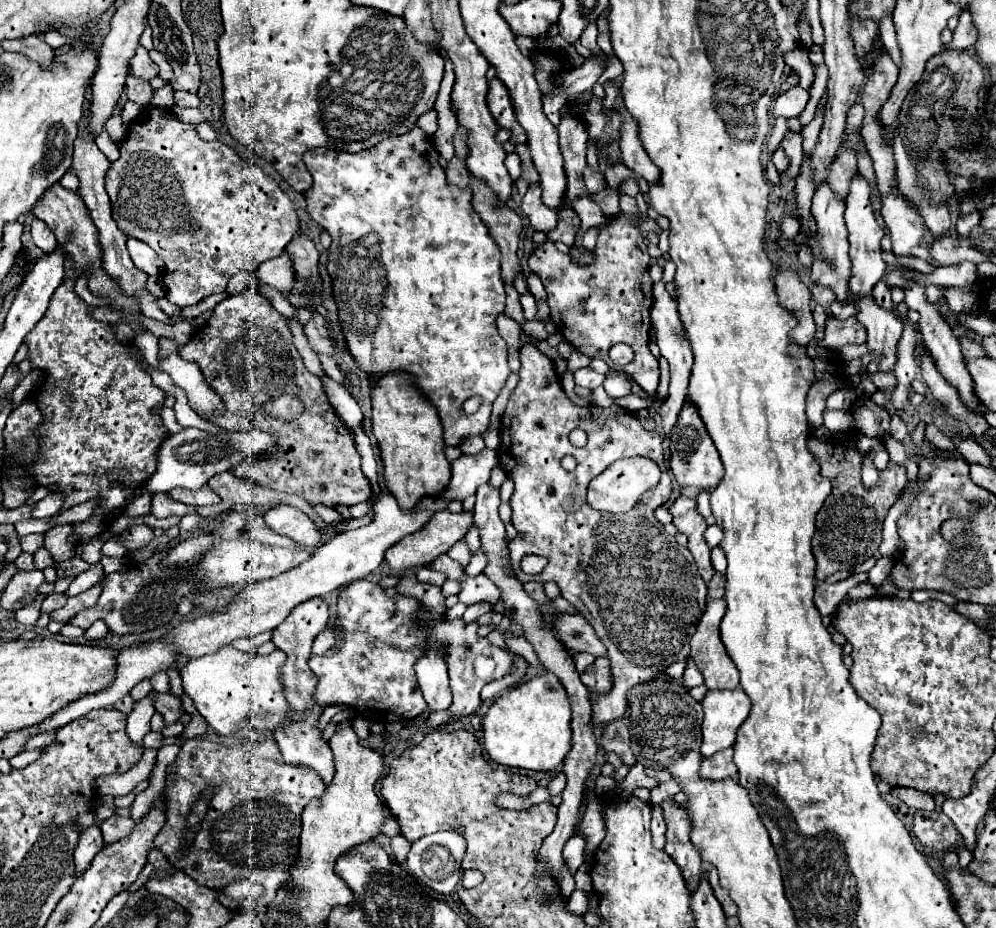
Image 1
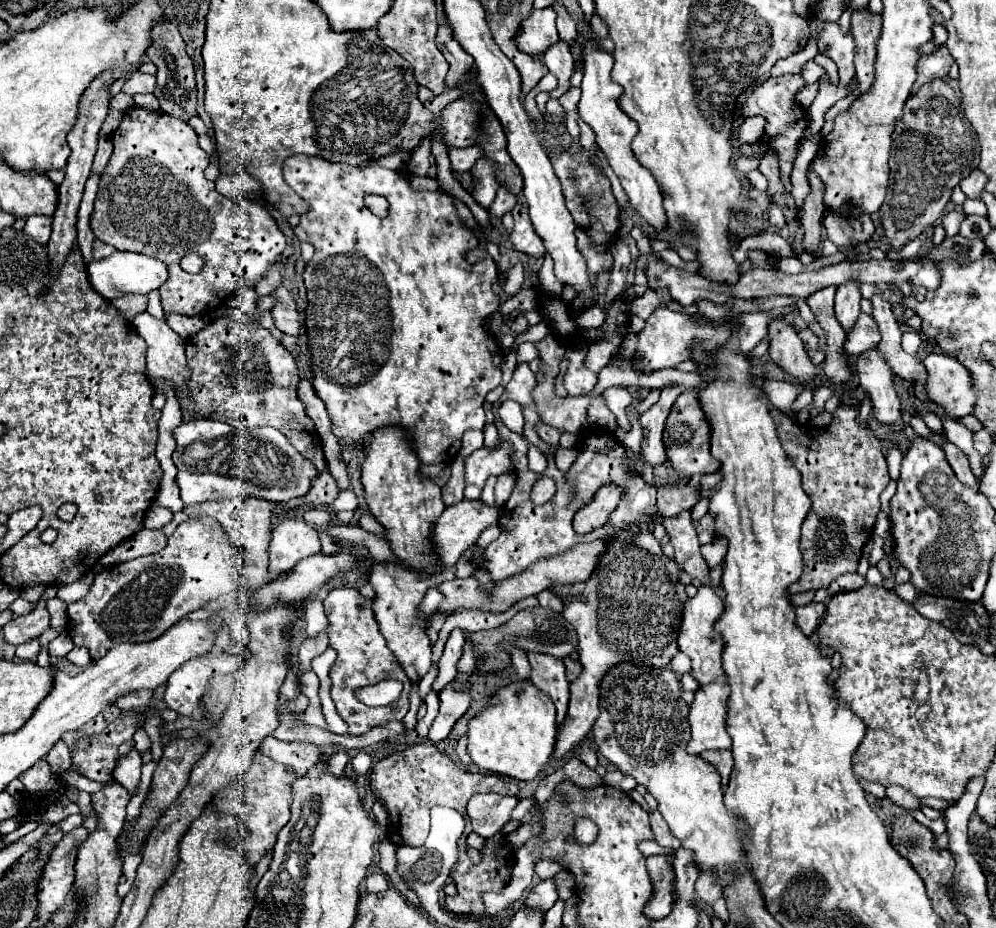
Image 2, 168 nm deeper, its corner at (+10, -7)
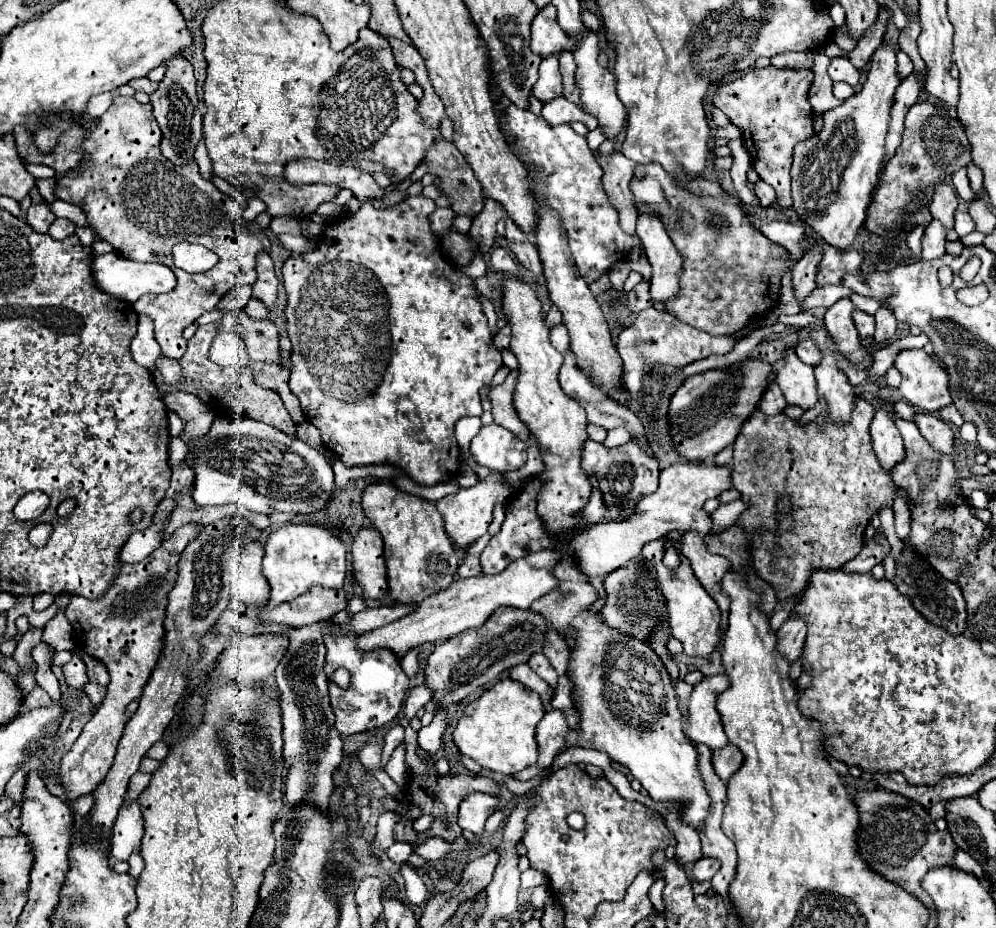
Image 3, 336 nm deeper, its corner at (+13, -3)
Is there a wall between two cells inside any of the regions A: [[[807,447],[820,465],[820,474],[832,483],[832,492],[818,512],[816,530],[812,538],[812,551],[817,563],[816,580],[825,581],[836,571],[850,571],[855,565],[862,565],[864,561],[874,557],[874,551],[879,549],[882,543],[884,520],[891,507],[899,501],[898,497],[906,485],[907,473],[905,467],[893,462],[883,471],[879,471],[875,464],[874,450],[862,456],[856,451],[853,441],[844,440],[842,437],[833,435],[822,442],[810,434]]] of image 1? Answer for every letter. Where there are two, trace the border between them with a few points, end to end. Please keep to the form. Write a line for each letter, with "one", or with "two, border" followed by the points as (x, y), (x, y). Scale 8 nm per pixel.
A: two, border (864, 456), (860, 461), (860, 482), (866, 488), (874, 487), (878, 483), (881, 471)

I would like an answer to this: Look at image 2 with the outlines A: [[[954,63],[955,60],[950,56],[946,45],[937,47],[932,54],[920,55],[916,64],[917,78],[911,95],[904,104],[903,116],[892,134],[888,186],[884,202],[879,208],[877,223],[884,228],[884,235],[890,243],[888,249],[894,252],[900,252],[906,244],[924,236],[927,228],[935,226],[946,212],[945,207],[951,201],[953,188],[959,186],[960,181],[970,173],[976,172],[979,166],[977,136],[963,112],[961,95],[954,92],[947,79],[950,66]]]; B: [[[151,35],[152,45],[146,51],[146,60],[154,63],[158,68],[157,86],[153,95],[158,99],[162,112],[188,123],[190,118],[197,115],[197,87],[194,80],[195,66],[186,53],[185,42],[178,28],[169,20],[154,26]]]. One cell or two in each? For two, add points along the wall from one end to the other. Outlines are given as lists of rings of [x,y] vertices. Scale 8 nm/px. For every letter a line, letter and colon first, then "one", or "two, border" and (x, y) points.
A: two, border (946, 79), (932, 79), (924, 83), (911, 95)
B: one

